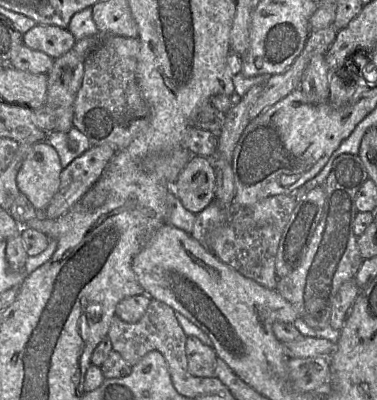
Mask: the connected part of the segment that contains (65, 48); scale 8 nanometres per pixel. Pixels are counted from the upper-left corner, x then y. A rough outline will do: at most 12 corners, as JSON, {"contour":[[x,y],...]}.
{"contour":[[36,24],[23,44],[55,60],[73,49],[68,29]]}

